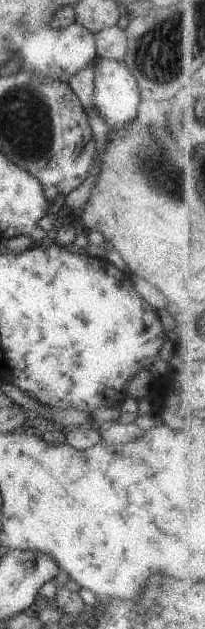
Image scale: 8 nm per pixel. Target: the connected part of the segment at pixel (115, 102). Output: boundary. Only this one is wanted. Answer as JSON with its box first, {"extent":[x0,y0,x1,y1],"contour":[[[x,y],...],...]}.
{"extent":[91,57,138,129],"contour":[[[96,57],[93,62],[93,95],[91,98],[93,109],[110,129],[130,124],[136,118],[138,110],[138,85],[130,74],[126,64],[120,61]]]}

